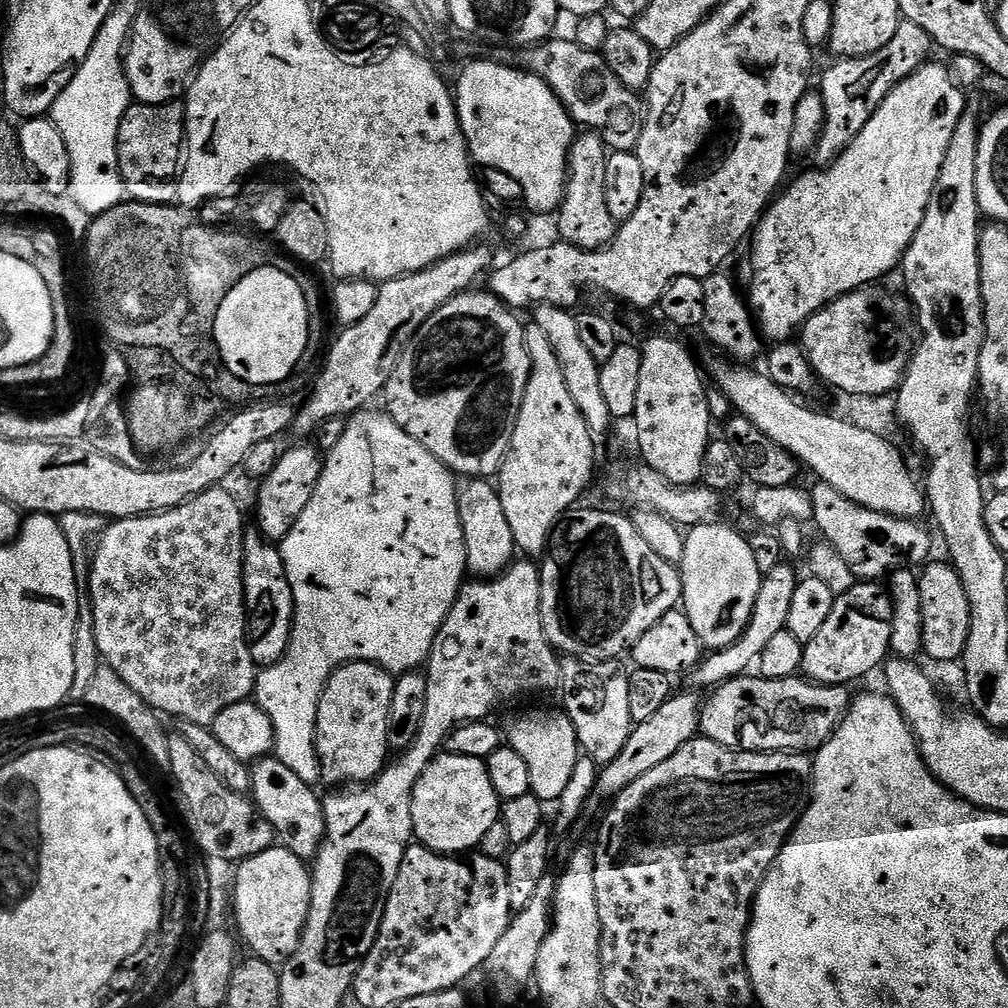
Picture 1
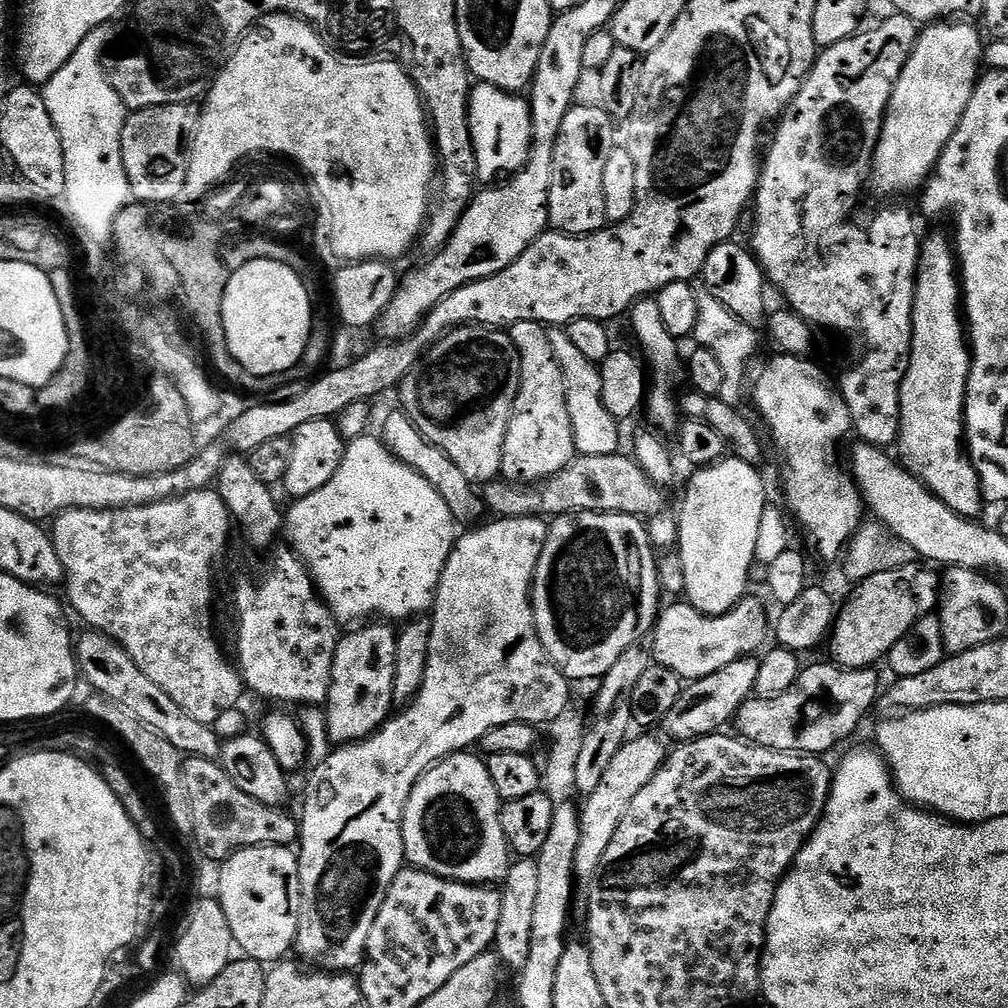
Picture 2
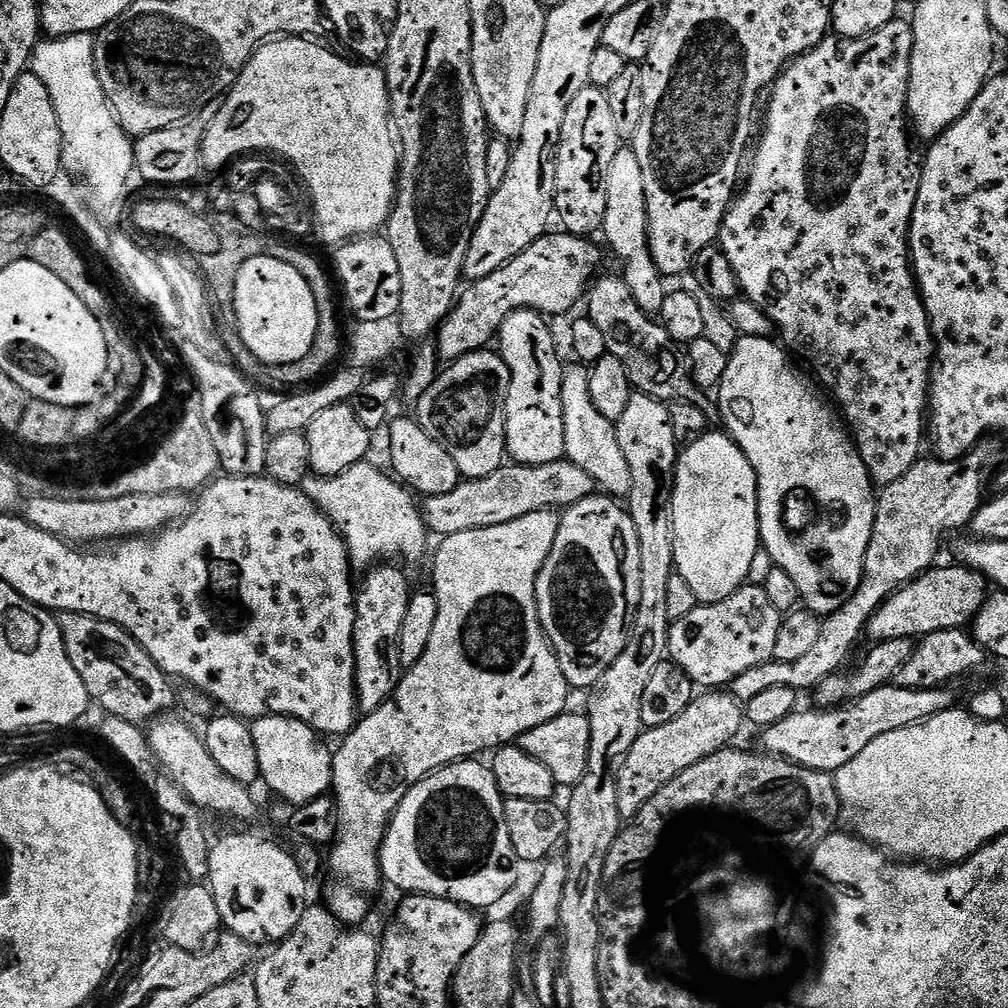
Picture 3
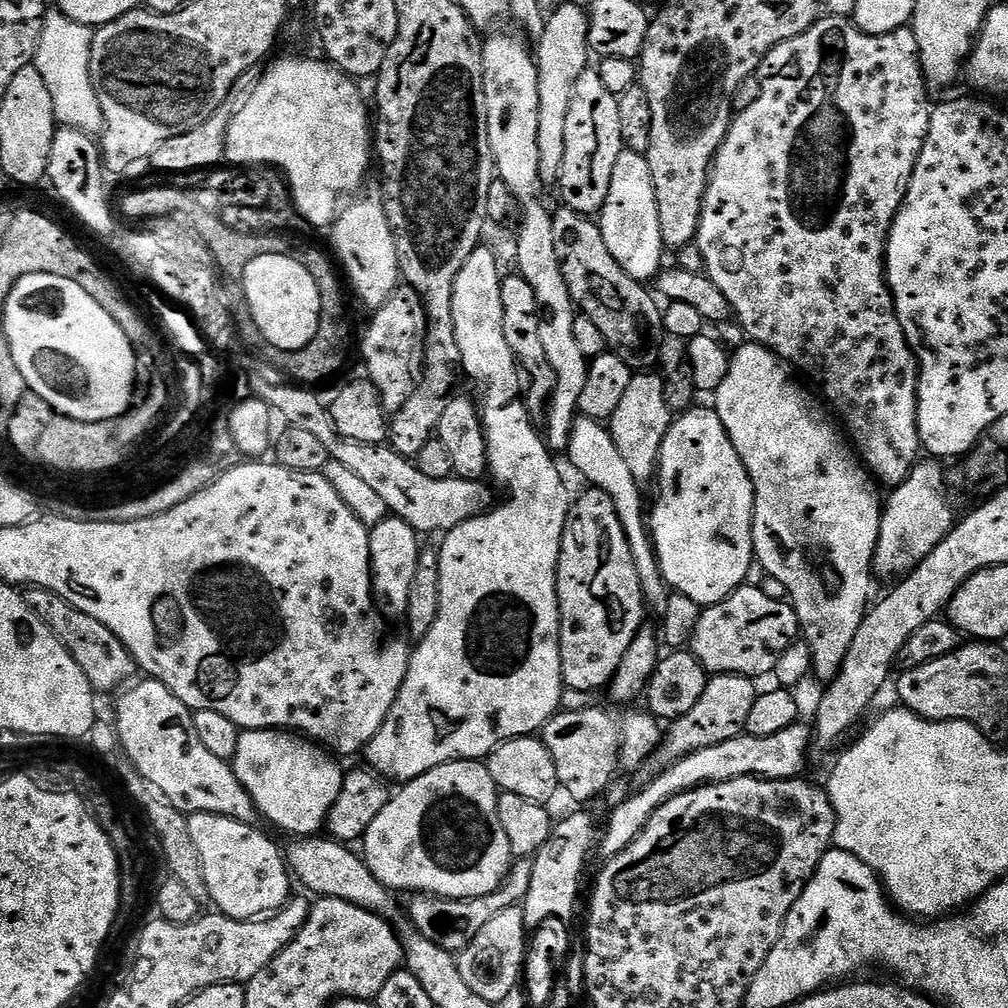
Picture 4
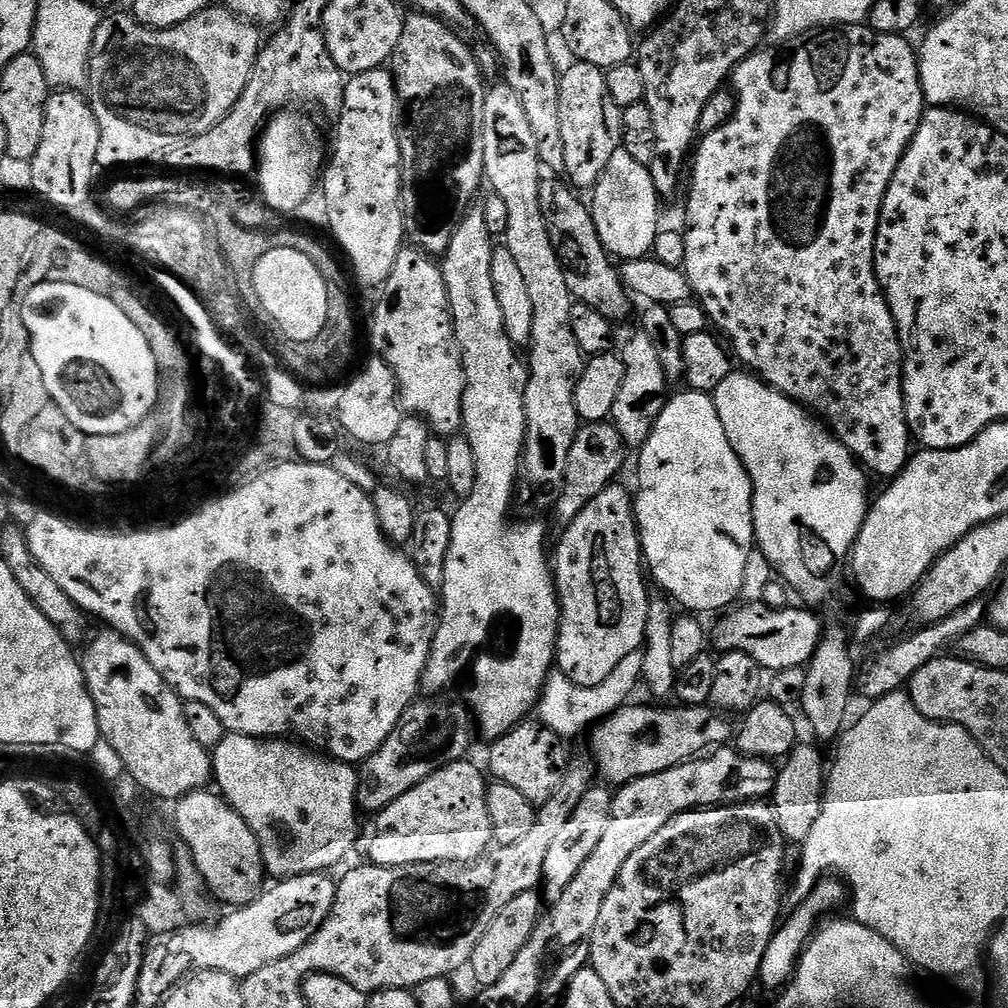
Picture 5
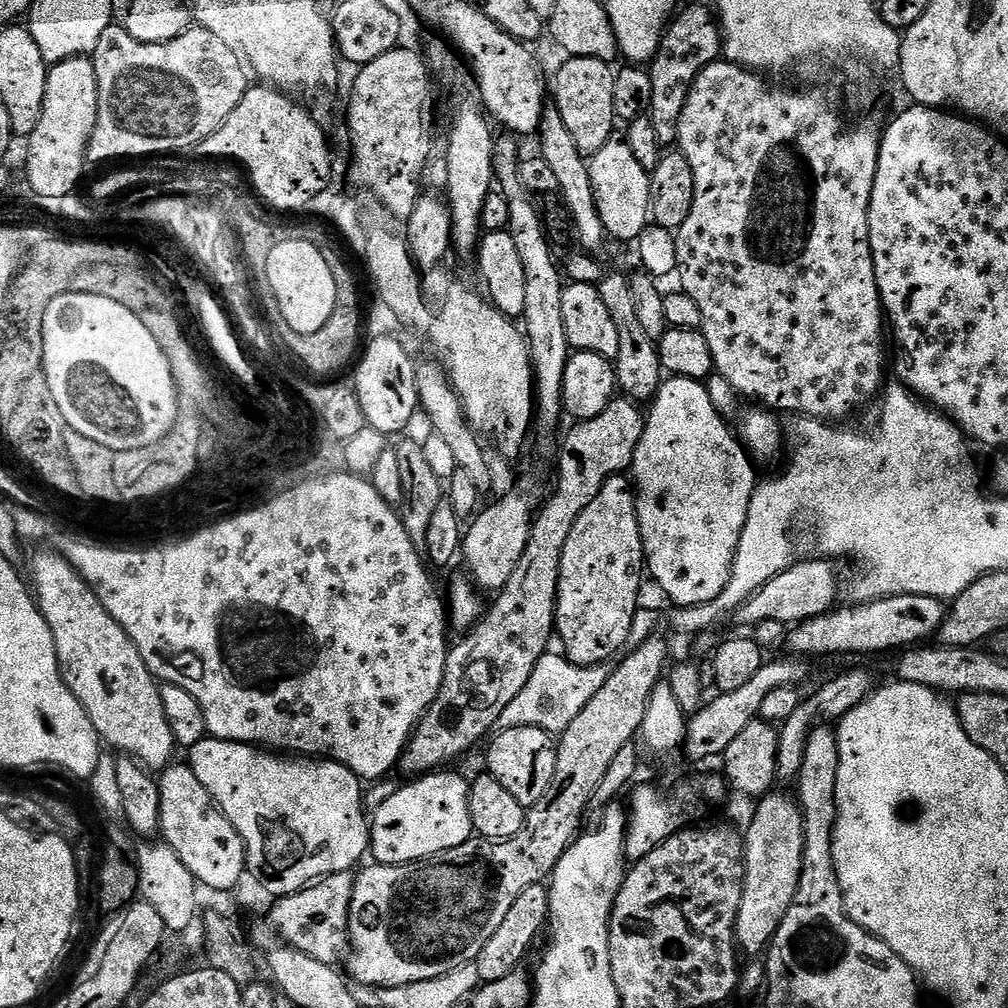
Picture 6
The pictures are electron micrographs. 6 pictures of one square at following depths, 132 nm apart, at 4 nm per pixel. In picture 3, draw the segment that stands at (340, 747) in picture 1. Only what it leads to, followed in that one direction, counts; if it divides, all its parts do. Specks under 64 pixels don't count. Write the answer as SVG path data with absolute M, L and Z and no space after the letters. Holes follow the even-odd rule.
M384 562L379 566L373 567L368 577L364 580L364 585L359 585L356 592L356 621L354 622L354 662L356 663L356 703L361 713L367 714L378 710L378 706L382 706L382 702L386 702L392 696L392 692L400 684L402 669L399 662L399 635L402 631L402 622L405 621L406 610L410 607L412 595L414 593L414 586L408 581L408 576L400 568L395 568L395 563Z

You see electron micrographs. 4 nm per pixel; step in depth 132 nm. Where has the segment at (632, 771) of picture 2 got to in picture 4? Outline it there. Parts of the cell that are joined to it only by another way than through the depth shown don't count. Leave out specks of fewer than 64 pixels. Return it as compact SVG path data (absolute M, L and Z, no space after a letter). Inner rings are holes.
M725 672L713 675L706 686L706 694L698 698L698 703L686 714L682 714L682 718L667 725L660 745L642 766L645 777L657 776L674 762L698 750L706 750L706 746L718 746L718 742L730 742L730 738L745 735L746 718L750 718L750 710L758 695L756 684L757 681L751 676Z

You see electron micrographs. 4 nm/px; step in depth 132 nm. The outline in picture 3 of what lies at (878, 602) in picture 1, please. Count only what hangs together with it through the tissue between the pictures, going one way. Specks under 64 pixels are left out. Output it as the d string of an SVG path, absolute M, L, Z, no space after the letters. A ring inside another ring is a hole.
M933 566L917 580L911 580L884 601L868 620L866 636L869 641L879 642L890 638L919 638L938 630L964 628L971 625L990 595L989 581L979 572L967 566L940 568Z

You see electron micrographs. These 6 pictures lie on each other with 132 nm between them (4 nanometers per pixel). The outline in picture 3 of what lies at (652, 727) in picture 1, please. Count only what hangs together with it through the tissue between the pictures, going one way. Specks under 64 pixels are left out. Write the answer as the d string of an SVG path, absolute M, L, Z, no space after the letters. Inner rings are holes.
M999 439L980 440L960 460L921 458L914 466L910 466L910 470L906 470L906 474L902 474L902 478L881 489L877 495L874 530L871 532L858 590L845 606L823 619L817 644L805 657L790 663L771 660L753 670L746 670L732 680L732 695L747 704L773 686L789 685L803 692L808 688L812 690L819 687L826 678L841 671L847 665L845 662L858 638L863 637L868 620L884 601L937 563L936 555L940 552L940 543L947 532L967 529L971 525L980 505L985 503L984 491L988 483L991 480L993 483L998 472L996 463L1000 460L1000 444L996 440Z

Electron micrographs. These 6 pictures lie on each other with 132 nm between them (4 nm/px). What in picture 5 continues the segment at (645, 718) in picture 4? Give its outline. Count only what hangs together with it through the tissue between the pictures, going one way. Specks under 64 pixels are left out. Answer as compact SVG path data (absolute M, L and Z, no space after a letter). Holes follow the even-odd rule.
M629 703L618 709L607 720L601 720L591 729L592 756L595 771L605 785L623 786L632 780L646 778L650 774L658 774L662 770L670 770L679 764L685 764L688 760L699 758L709 750L715 750L727 745L733 739L734 728L728 725L729 717L716 711L711 706L703 708L664 708L668 706L656 706L660 708L647 708L644 704Z

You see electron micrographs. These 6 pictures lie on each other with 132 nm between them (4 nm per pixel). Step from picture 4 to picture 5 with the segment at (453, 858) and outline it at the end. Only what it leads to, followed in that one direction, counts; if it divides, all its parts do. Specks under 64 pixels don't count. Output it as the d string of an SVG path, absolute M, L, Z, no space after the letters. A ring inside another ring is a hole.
M456 760L440 768L379 813L367 859L379 868L405 868L426 862L470 864L489 851L493 843L490 810L486 810L489 781L470 761Z

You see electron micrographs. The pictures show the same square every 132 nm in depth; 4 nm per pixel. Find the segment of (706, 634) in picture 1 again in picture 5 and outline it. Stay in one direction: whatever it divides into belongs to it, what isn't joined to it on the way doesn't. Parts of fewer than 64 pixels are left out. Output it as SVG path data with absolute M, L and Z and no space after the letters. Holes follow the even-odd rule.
M685 391L678 393L677 396L675 393L665 403L662 414L658 414L658 422L654 422L654 430L650 430L650 438L644 443L644 447L639 449L640 465L636 468L636 476L640 479L641 492L638 494L635 493L634 496L634 515L640 534L642 559L647 571L650 573L651 579L653 576L669 592L667 595L677 605L680 603L684 607L681 609L687 610L692 614L705 614L704 612L716 612L715 614L720 614L725 610L731 609L741 599L744 591L746 562L753 559L754 556L756 535L754 534L754 518L752 517L752 483L748 477L748 471L744 469L742 462L738 458L738 454L734 454L734 450L726 438L726 430L722 430L722 418L718 418L715 399L706 392Z

